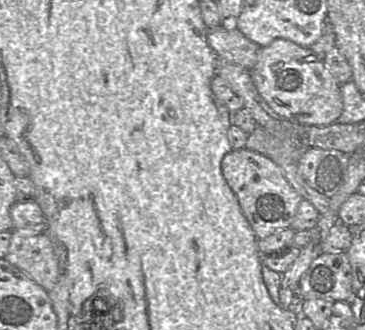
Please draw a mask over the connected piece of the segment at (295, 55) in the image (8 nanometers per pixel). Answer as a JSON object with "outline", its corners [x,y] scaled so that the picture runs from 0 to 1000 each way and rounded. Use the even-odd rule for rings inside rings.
{"outline":[[[762,115],[748,121],[734,139],[715,142],[707,155],[704,188],[696,203],[685,212],[685,227],[696,258],[701,261],[712,291],[723,300],[723,306],[740,321],[740,327],[762,345],[767,355],[800,370],[816,373],[822,379],[836,382],[874,382],[890,385],[907,376],[921,373],[923,361],[934,348],[940,336],[940,306],[932,279],[932,252],[904,218],[901,206],[893,200],[882,173],[874,173],[858,152],[847,142],[825,142],[822,136],[775,115]]]}

